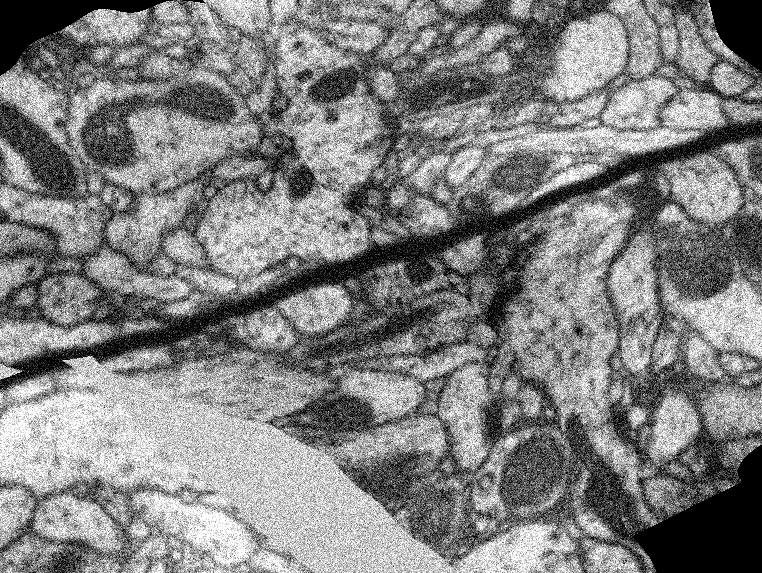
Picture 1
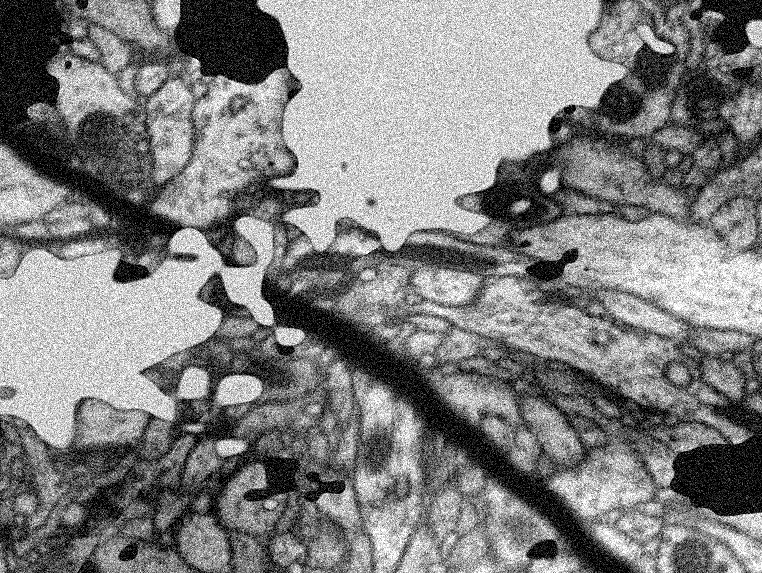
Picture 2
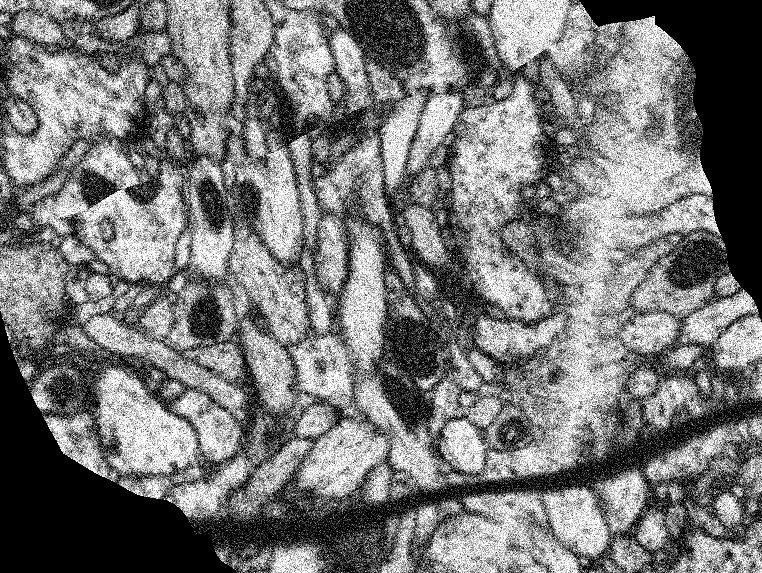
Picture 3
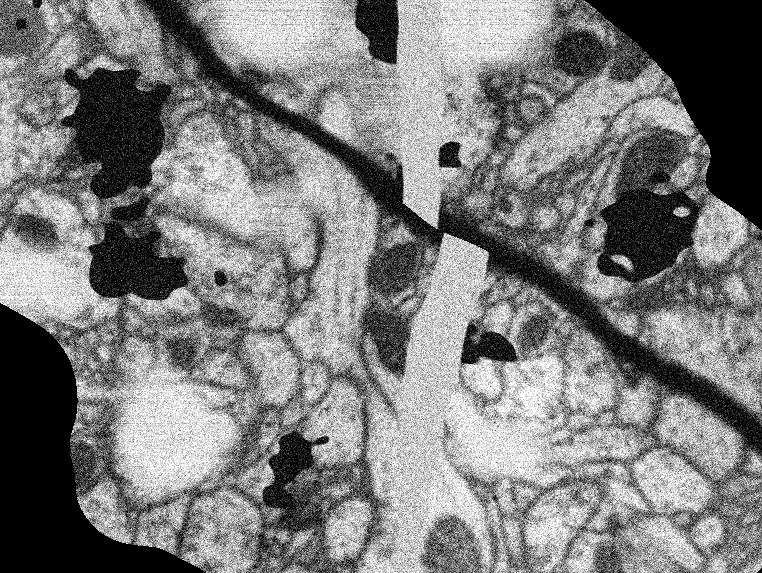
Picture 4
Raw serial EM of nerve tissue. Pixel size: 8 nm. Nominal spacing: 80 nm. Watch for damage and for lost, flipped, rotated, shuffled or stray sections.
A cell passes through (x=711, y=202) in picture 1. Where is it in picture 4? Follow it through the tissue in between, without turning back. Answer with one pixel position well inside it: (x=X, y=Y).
(x=551, y=523)

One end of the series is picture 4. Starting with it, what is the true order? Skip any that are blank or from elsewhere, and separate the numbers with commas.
4, 3, 2, 1

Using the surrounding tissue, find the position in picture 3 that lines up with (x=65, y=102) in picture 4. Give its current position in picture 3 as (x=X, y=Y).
(x=133, y=61)

